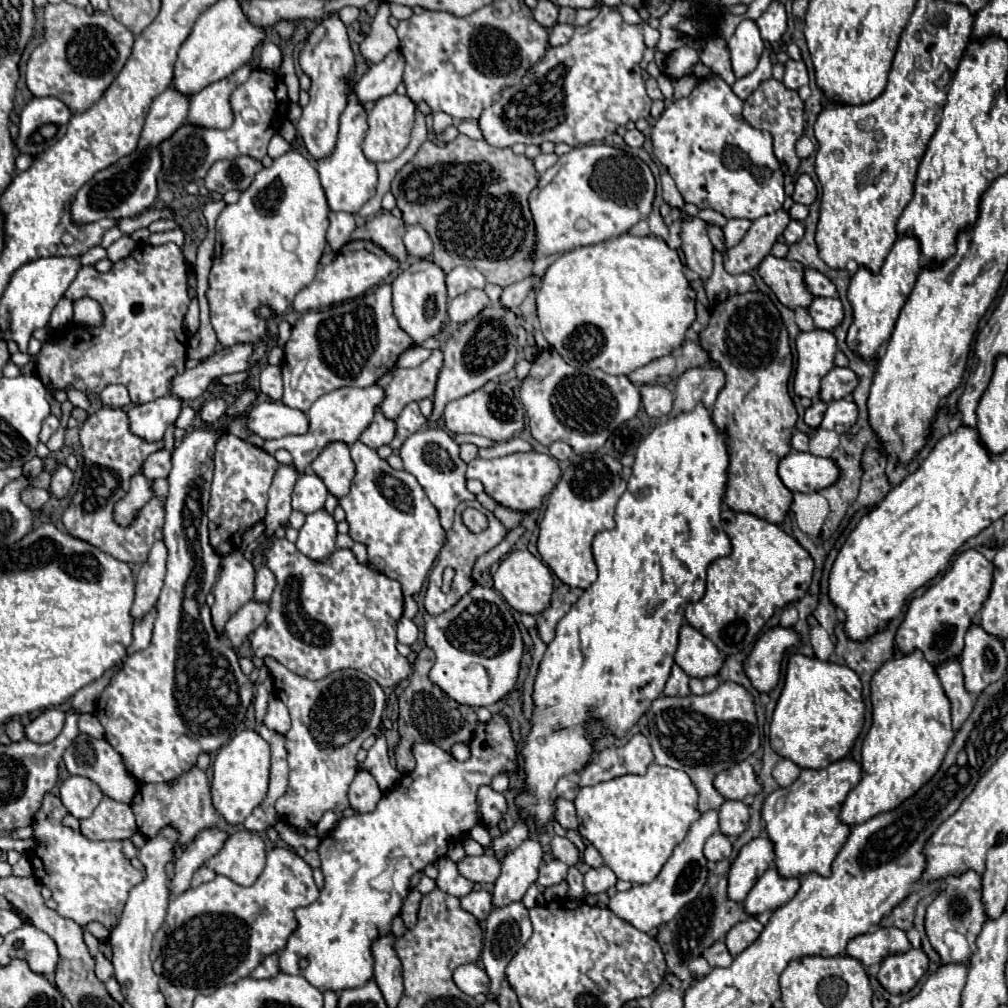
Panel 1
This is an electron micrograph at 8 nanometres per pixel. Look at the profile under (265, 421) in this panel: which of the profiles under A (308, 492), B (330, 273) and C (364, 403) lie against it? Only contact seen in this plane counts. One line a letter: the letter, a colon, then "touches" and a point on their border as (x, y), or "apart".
A: apart
B: apart
C: touches (292, 434)

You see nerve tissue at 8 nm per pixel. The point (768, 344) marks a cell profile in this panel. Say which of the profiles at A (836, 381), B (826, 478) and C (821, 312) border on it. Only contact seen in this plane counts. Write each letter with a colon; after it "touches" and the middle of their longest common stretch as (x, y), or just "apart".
A: apart
B: touches (779, 476)
C: apart

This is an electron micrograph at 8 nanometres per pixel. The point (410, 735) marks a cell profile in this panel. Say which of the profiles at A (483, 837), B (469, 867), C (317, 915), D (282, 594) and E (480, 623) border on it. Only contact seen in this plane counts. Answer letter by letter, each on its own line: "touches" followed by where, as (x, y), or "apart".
A: apart
B: apart
C: touches (429, 742)
D: touches (410, 674)
E: touches (440, 686)

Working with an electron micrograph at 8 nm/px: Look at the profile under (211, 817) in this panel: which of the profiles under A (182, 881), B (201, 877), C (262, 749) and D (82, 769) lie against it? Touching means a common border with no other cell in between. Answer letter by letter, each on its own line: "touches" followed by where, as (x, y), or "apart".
A: touches (195, 838)
B: apart
C: touches (211, 801)
D: touches (135, 793)

